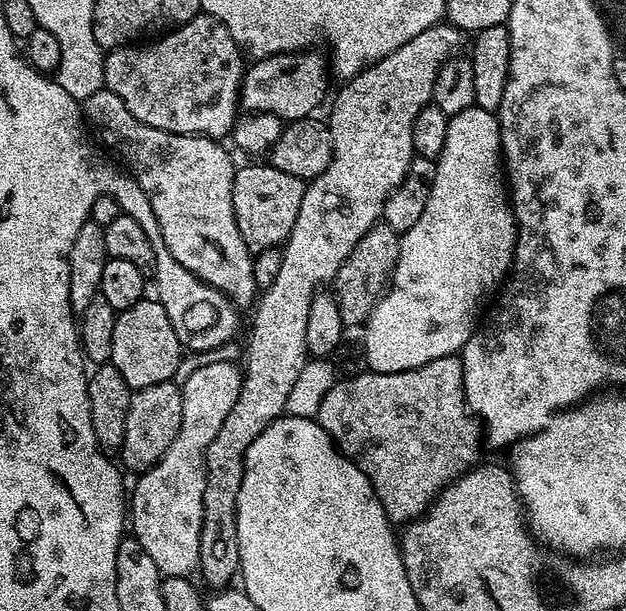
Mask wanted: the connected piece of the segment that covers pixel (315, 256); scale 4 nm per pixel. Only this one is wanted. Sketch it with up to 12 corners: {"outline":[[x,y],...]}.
{"outline":[[421,30],[346,81],[331,161],[262,289],[205,458],[197,569],[239,576],[243,455],[286,413],[330,285],[417,155],[464,33]]}

